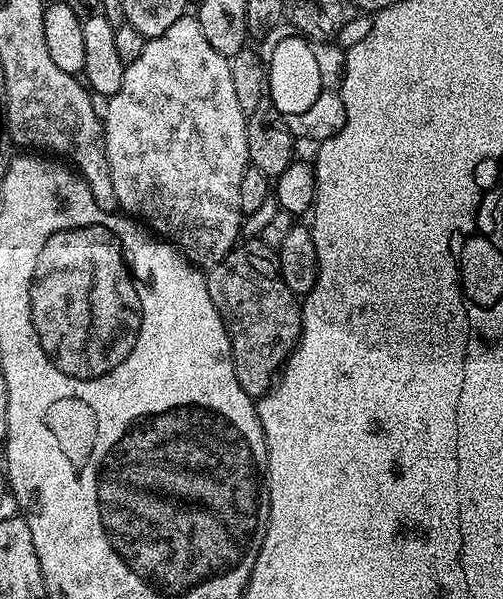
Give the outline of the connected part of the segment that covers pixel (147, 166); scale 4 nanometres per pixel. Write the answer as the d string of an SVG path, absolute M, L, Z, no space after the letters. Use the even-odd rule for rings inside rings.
M184 16L168 28L168 32L147 41L144 52L136 56L136 60L126 63L124 84L120 84L120 92L110 97L108 116L104 121L106 132L106 155L108 168L112 172L112 188L114 201L127 215L133 216L139 223L145 224L155 235L161 236L165 241L173 244L180 251L183 258L194 263L199 268L209 268L220 264L224 256L228 256L234 249L242 234L243 212L240 208L240 179L244 176L247 166L250 165L248 140L246 139L247 114L236 101L236 91L232 84L230 60L225 58L212 44L208 44L204 32L200 32L197 17Z

